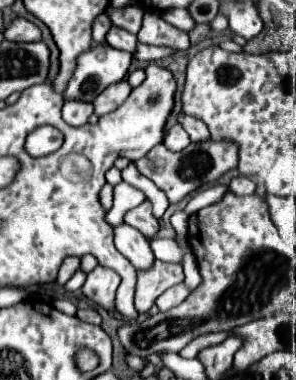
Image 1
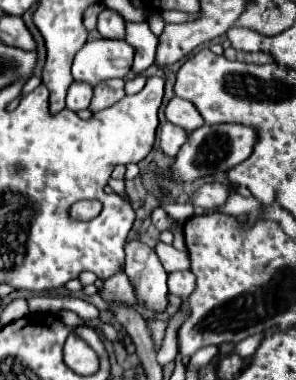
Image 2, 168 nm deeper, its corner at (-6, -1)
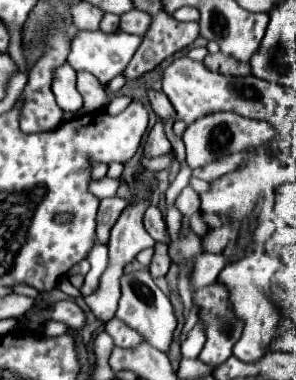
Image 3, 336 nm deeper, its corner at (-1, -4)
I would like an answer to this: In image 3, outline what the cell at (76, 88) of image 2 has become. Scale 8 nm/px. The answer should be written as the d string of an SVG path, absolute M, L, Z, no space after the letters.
M64 64L54 72L52 92L62 110L78 112L82 108L82 96L78 94L78 88L76 88L76 72L72 70L70 64Z

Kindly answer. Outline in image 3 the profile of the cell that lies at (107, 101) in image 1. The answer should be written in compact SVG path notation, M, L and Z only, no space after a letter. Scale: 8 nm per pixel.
M78 72L78 92L84 98L86 112L96 112L100 108L106 108L108 98L110 98L106 86L102 86L98 82L98 78L94 78L92 74L86 74L86 72Z

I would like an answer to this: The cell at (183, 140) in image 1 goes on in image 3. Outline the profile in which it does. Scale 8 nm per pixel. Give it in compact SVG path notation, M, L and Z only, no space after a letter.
M156 122L156 126L154 126L154 128L150 130L150 134L148 134L148 140L146 140L146 146L144 146L144 156L154 158L154 156L168 154L170 150L172 150L172 144L170 144L170 140L166 138L164 124L162 124L162 122Z

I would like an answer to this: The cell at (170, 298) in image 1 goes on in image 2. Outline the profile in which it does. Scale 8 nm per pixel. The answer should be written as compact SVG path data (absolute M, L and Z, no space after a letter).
M173 271L169 273L167 285L169 285L169 293L171 295L179 295L181 299L189 297L191 291L195 289L195 275L191 271Z

